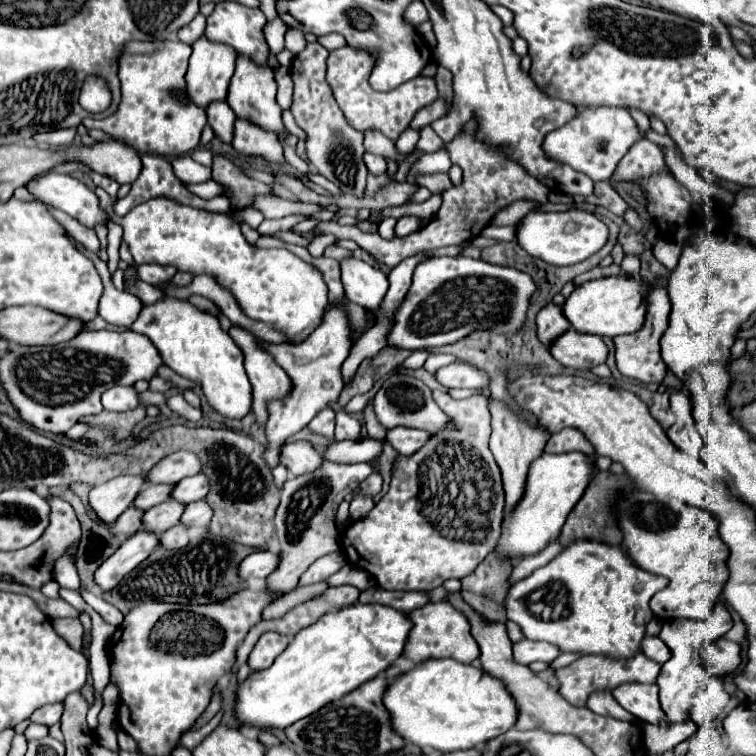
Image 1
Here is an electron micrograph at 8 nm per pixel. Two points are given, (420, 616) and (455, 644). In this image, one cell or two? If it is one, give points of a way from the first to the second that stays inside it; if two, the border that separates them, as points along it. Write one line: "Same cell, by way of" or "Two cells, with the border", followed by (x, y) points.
Same cell, by way of (427, 637), (453, 640)

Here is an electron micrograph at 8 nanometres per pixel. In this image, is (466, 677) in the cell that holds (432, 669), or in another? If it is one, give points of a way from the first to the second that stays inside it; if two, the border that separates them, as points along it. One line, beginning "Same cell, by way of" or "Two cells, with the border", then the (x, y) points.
Same cell, by way of (454, 667)

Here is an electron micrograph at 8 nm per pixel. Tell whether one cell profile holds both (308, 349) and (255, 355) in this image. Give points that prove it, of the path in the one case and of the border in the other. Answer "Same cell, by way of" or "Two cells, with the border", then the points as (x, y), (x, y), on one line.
Two cells, with the border (261, 342), (263, 348), (270, 352), (279, 363), (279, 366), (285, 370), (292, 384), (287, 396), (281, 399), (269, 400), (267, 409)

